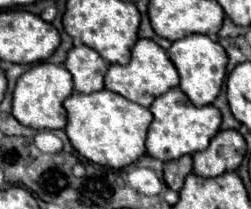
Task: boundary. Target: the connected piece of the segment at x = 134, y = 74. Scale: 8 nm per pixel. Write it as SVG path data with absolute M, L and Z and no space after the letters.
M145 38L137 40L137 44L133 46L129 64L125 64L125 66L111 64L105 74L105 88L107 90L121 94L123 98L127 98L135 104L141 104L145 108L149 108L157 96L175 88L177 84L179 84L179 74L177 74L177 68L173 66L173 62L169 60L167 52L161 46L157 46L153 40L145 40Z

